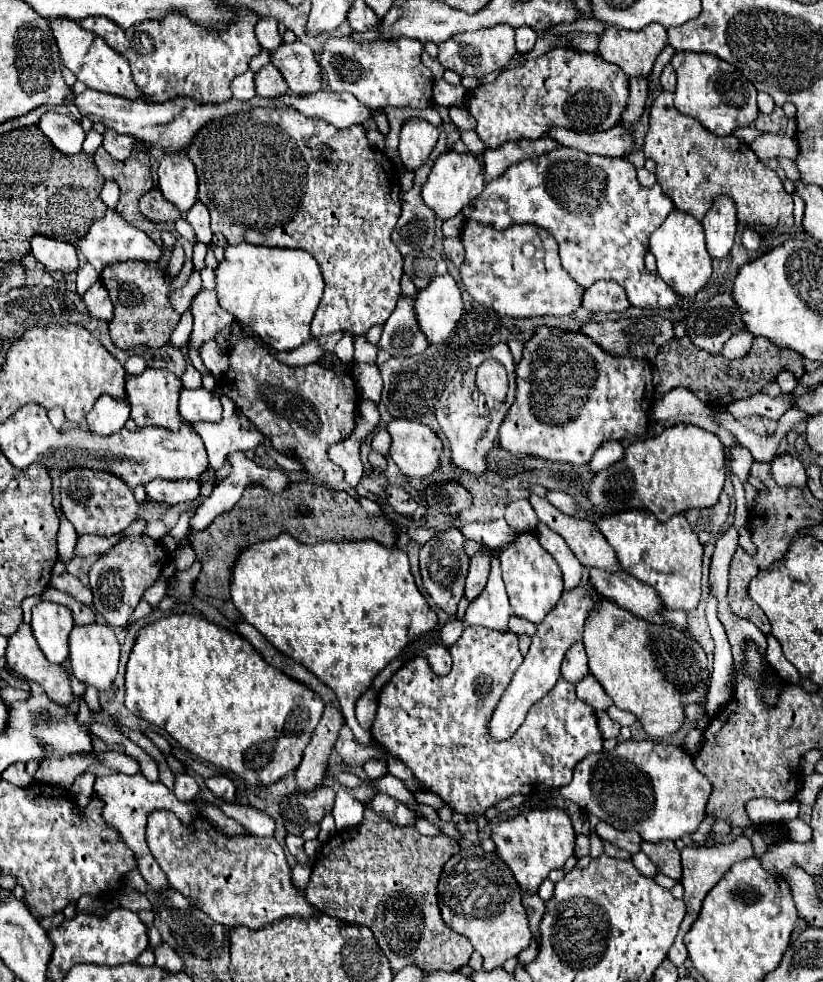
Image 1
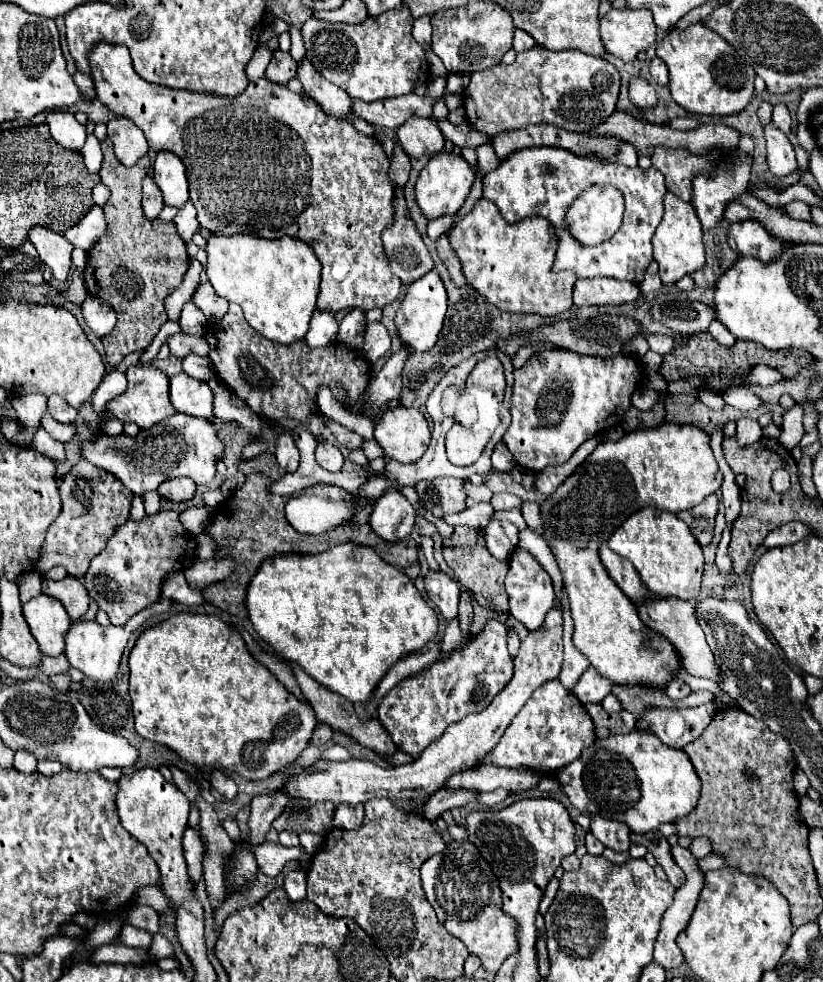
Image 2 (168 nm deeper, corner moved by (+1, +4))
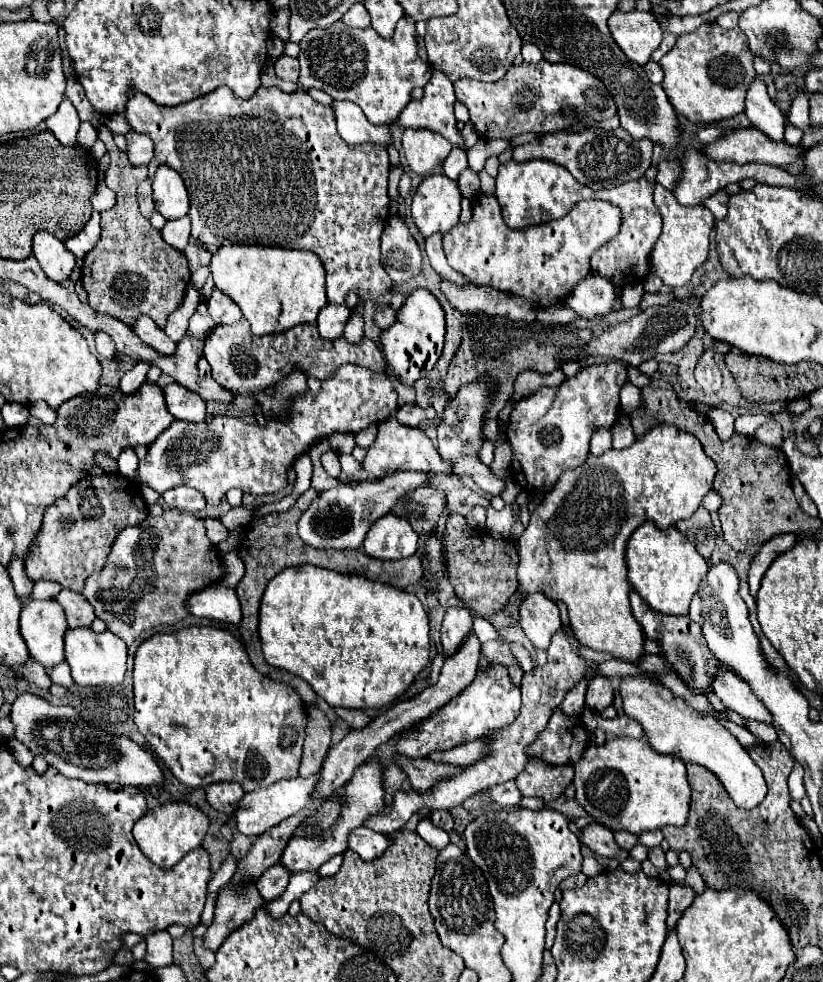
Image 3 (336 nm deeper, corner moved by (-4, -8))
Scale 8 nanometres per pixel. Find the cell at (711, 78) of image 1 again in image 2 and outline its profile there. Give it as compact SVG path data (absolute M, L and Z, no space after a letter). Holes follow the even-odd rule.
M699 23L681 33L671 29L657 45L657 55L669 67L669 89L673 101L691 113L715 117L735 115L741 113L753 97L753 69L717 33L703 29Z

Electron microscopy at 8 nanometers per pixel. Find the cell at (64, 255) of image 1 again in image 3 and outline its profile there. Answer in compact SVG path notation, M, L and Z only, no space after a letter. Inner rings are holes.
M48 231L34 233L32 255L40 263L42 271L56 283L66 281L76 263L72 253L64 247L64 243L60 239L56 239L54 235L50 235Z

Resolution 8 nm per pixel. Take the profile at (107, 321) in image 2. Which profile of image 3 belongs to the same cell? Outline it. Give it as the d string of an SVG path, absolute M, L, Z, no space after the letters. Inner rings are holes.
M96 333L96 351L104 359L114 359L116 347L112 345L112 339L106 333Z

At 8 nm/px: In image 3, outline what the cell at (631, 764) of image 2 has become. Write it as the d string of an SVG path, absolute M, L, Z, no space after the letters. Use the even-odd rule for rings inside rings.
M614 737L606 739L604 745L588 745L582 753L582 759L574 763L574 771L578 803L586 809L588 815L592 815L598 823L612 831L628 831L638 835L640 831L662 829L664 825L684 825L684 821L688 819L692 789L686 781L686 765L678 757L656 753L646 737Z

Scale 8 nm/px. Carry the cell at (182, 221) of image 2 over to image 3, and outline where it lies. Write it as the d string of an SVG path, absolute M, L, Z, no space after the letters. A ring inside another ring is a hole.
M186 215L186 217L180 217L176 221L166 221L164 227L160 229L160 233L168 245L182 251L190 239L190 217Z

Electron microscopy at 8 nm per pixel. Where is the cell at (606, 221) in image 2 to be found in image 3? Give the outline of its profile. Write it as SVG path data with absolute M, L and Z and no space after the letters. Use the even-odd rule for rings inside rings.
M476 195L472 201L472 219L468 223L458 223L448 233L442 235L442 245L448 263L468 277L476 285L488 285L504 293L518 295L532 301L538 307L548 307L564 301L572 288L591 271L590 255L608 239L612 239L620 229L620 211L608 201L580 201L568 217L542 223L528 229L510 229L504 219L500 205L494 195Z

